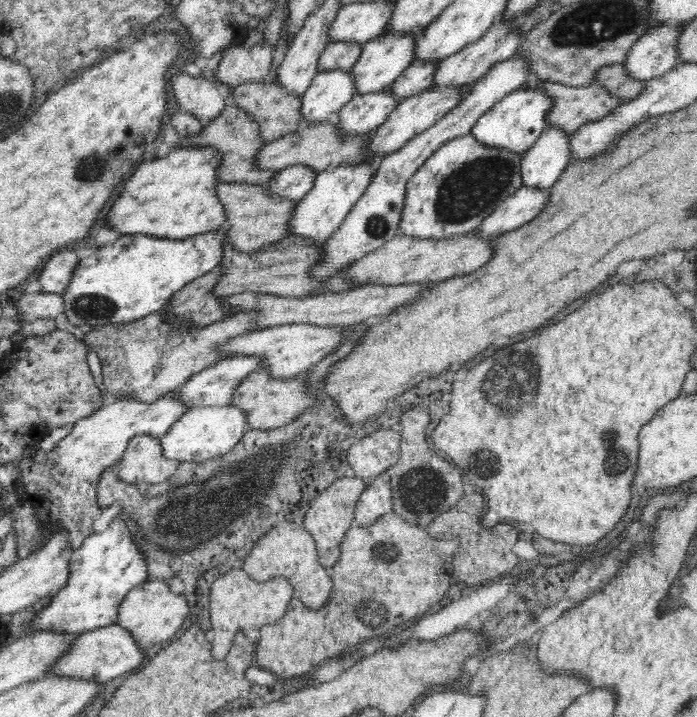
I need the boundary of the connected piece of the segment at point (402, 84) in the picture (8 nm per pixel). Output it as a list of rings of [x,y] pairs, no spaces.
[[[413,62],[396,80],[388,87],[389,92],[398,100],[415,96],[424,88],[433,84],[437,62]]]

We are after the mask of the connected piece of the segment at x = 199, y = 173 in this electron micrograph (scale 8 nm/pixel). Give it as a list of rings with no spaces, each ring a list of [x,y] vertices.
[[[186,148],[173,150],[168,156],[144,160],[138,164],[138,170],[129,175],[124,184],[124,190],[118,194],[112,204],[106,224],[114,232],[123,236],[130,234],[146,234],[148,237],[168,238],[168,241],[184,241],[198,234],[215,232],[217,226],[224,220],[223,206],[215,196],[215,188],[219,182],[216,170],[219,167],[219,152],[212,148]]]

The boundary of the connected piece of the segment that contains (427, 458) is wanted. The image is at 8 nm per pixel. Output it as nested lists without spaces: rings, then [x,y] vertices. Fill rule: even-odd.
[[[410,408],[404,412],[401,424],[401,452],[399,458],[386,471],[392,487],[393,512],[402,515],[406,521],[420,528],[429,529],[432,520],[454,507],[462,498],[463,481],[466,479],[445,456],[429,447],[426,436],[428,414],[420,408]]]

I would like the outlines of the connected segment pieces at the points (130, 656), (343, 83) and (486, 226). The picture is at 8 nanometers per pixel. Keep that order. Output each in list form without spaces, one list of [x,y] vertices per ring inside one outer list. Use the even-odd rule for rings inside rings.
[[[113,623],[110,626],[88,630],[84,634],[74,636],[71,645],[68,646],[68,650],[64,654],[60,654],[60,657],[52,662],[46,675],[79,678],[79,680],[104,684],[108,680],[116,678],[116,676],[126,676],[126,673],[136,668],[144,659],[142,651],[143,649],[135,644],[135,640],[131,638],[131,634],[127,630]]]
[[[343,70],[318,71],[310,86],[302,95],[302,115],[305,126],[318,122],[333,122],[337,113],[356,95],[351,71]]]
[[[522,186],[510,197],[503,200],[482,222],[479,228],[474,231],[479,231],[479,236],[483,236],[486,239],[494,239],[504,233],[512,232],[521,226],[524,226],[527,222],[530,222],[539,212],[542,210],[547,203],[549,191],[540,190],[539,188],[532,188],[531,186]]]

